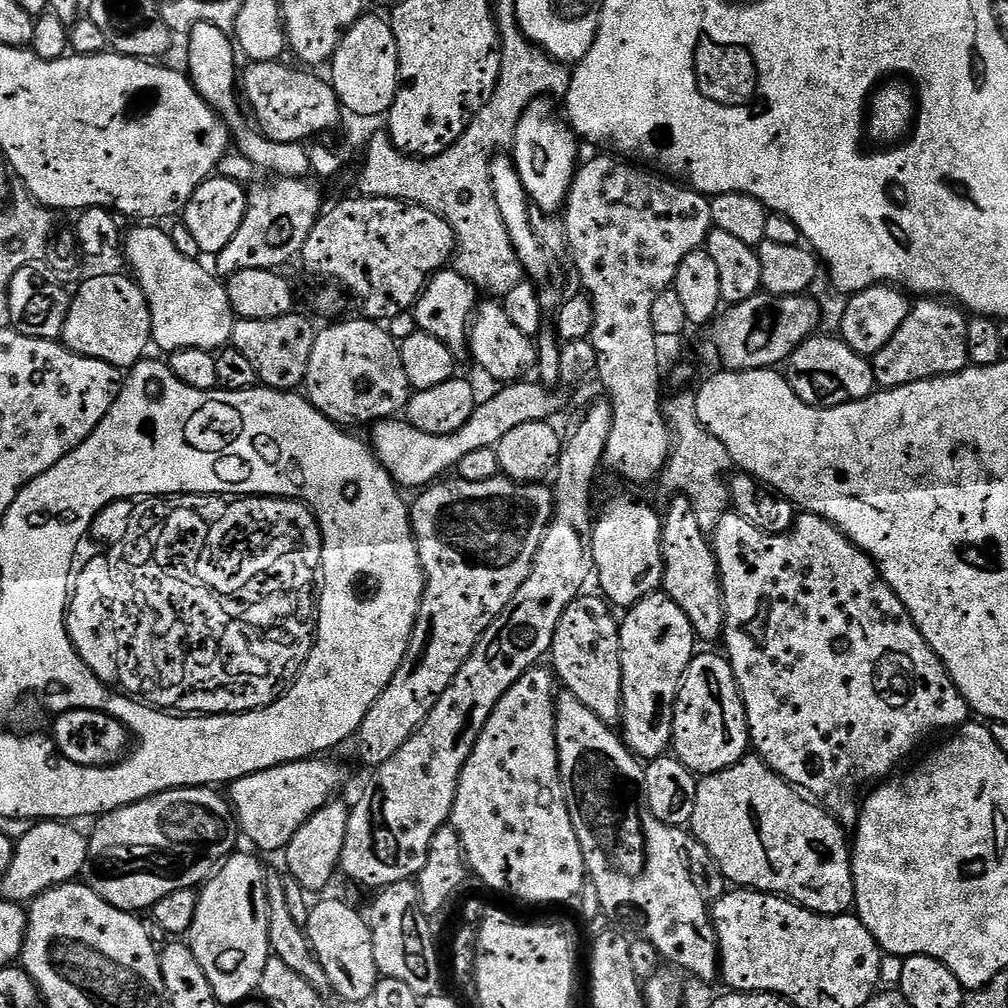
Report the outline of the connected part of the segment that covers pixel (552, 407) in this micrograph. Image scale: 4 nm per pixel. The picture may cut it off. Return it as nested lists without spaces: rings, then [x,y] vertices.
[[[539,382],[524,383],[505,383],[501,392],[494,393],[489,400],[481,399],[468,421],[454,434],[426,434],[404,418],[389,418],[373,423],[370,428],[370,447],[376,453],[377,462],[388,471],[392,481],[401,489],[423,490],[437,483],[473,450],[495,448],[498,442],[502,442],[502,438],[506,438],[506,434],[510,434],[510,430],[526,426],[526,422],[548,422],[553,419],[551,416],[559,414],[560,407],[564,404],[559,391],[546,388]]]

